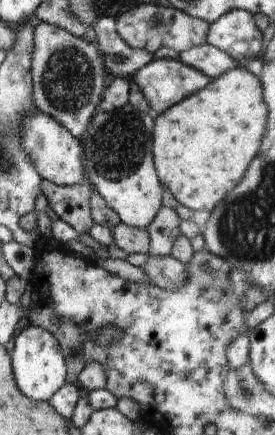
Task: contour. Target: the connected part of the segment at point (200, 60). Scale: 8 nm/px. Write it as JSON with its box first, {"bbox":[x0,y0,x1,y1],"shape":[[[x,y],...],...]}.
{"bbox":[179,43,244,79],"shape":[[[207,43],[180,52],[179,60],[186,66],[204,73],[210,79],[218,78],[223,72],[230,69],[244,67],[243,63],[236,62],[226,53]]]}

